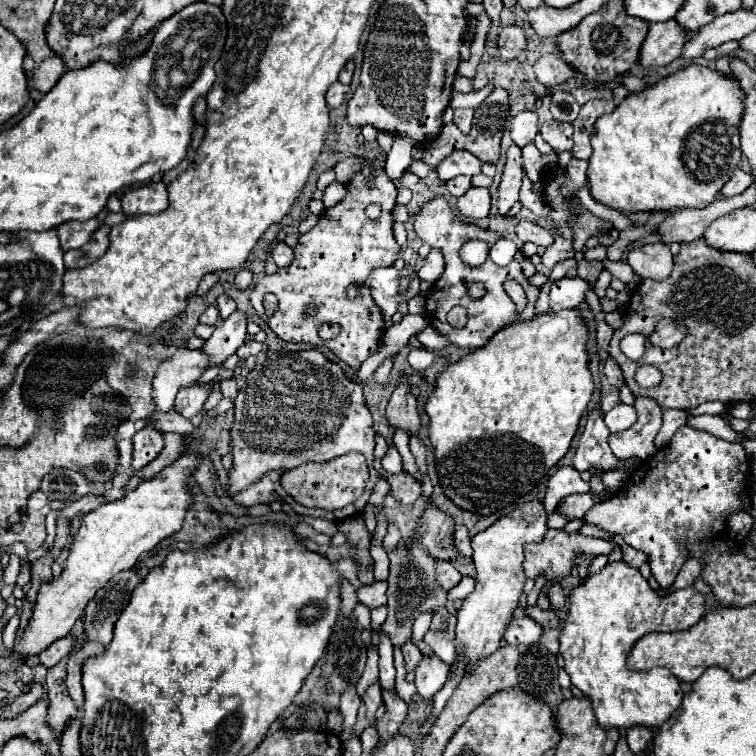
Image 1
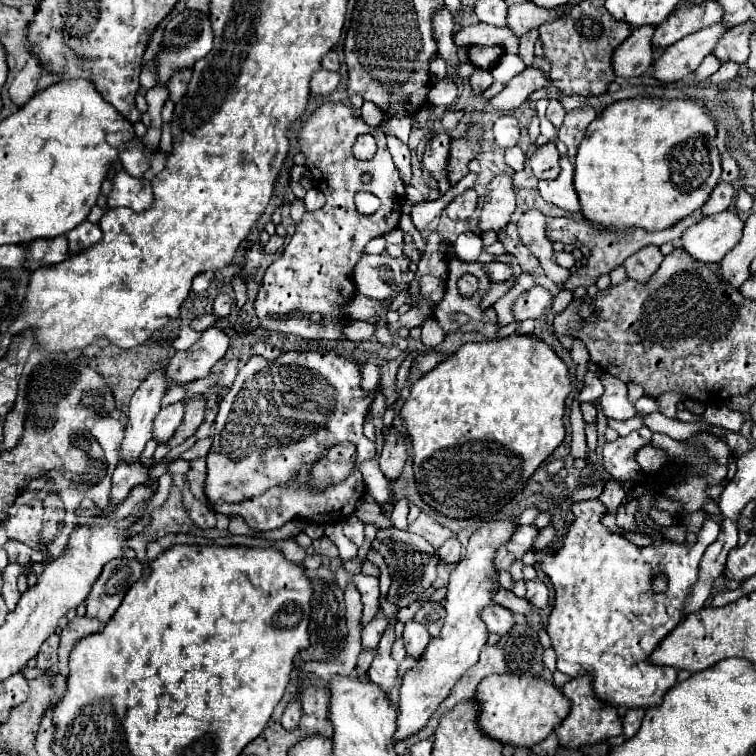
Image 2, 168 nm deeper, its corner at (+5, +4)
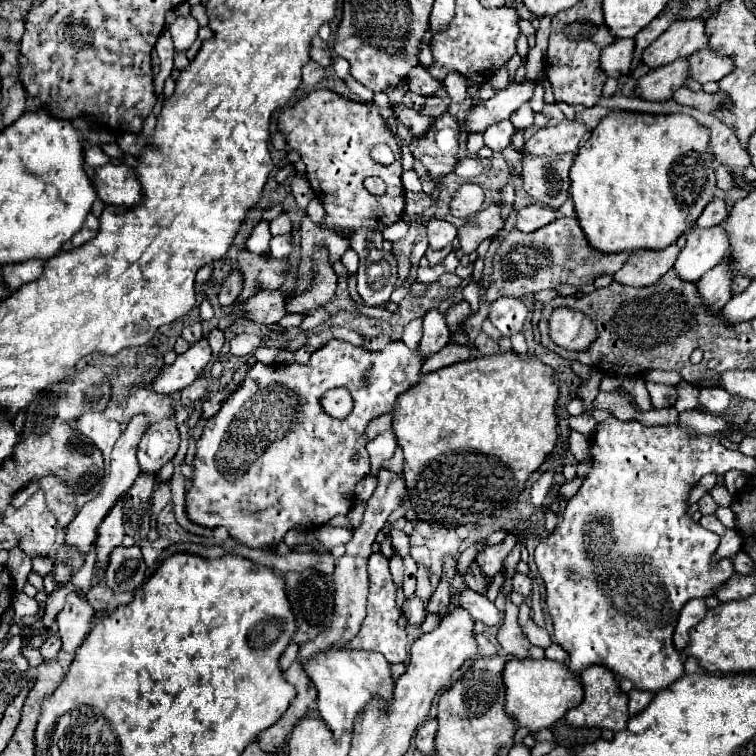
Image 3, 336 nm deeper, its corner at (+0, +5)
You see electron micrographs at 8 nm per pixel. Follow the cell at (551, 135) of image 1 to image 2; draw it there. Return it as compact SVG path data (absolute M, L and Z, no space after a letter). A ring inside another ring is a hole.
M553 143L539 147L537 153L531 153L529 165L537 179L555 179L561 171L559 167L559 151Z

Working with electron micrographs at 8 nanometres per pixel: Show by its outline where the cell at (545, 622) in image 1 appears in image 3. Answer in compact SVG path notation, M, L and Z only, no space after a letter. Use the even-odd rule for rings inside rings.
M470 564L466 576L464 576L466 584L470 590L478 592L478 594L486 594L490 590L490 582L488 582L488 576L482 574L482 568L478 568L476 564Z

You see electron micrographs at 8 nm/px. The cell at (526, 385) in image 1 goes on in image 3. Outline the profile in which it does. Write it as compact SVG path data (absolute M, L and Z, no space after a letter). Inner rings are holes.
M516 352L478 356L440 368L424 374L416 386L402 392L392 412L392 422L398 444L404 450L402 474L408 488L408 500L416 514L426 522L442 526L478 526L496 512L508 508L526 488L530 474L540 468L558 442L558 396L556 370L542 364L534 354L520 356Z

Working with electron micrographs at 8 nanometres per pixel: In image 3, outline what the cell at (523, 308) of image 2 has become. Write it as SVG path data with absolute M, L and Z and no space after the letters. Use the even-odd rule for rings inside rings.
M498 298L492 306L490 306L490 322L504 334L504 336L512 336L516 332L520 332L520 328L524 326L524 320L528 318L528 306L520 300L520 298Z

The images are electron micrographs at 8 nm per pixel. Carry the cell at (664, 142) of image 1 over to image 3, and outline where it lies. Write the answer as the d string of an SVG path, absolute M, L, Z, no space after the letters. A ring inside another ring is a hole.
M612 110L590 132L588 142L578 150L570 170L570 194L578 222L598 252L624 250L662 250L692 228L716 194L714 156L710 152L710 130L692 116L644 114Z

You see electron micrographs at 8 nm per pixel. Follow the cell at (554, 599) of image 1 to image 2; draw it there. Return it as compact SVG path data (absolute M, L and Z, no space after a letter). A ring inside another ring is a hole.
M533 579L533 581L525 581L525 587L527 587L527 599L537 609L543 609L547 605L547 599L549 599L549 591L547 591L545 583L539 579Z

